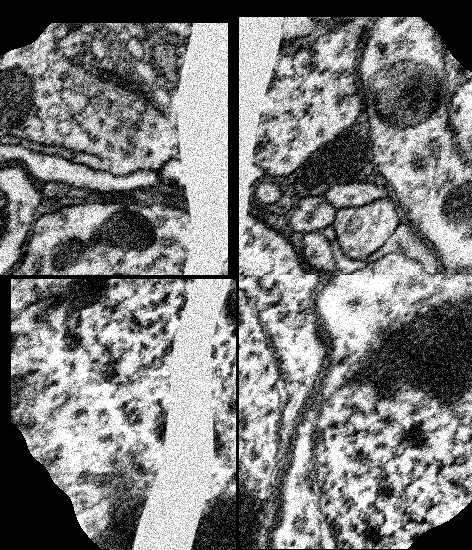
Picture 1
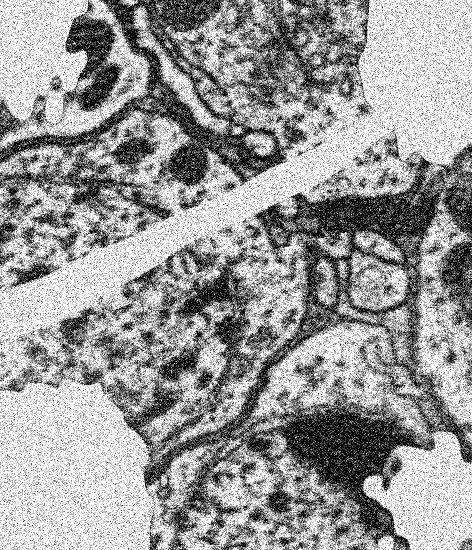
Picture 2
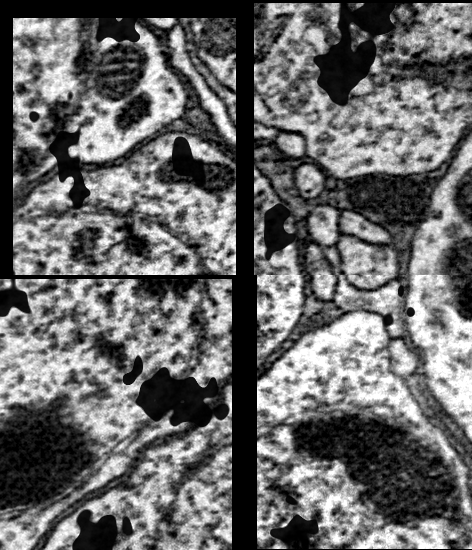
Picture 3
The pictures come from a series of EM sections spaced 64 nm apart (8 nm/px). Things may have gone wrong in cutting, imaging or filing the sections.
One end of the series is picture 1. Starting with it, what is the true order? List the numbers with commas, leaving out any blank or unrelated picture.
1, 2, 3

